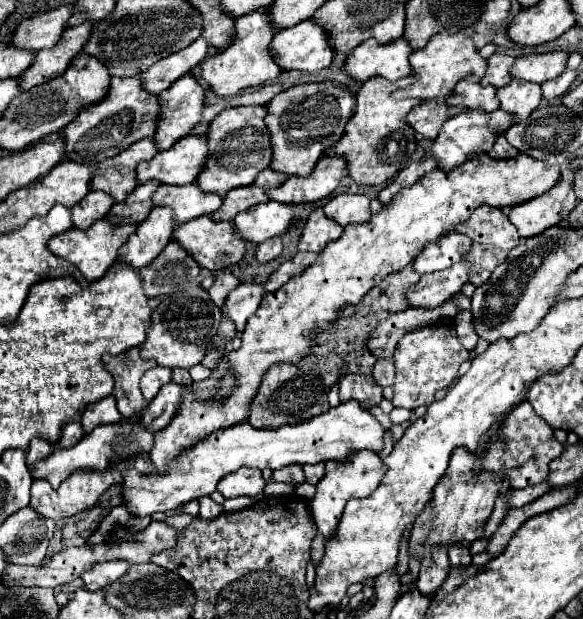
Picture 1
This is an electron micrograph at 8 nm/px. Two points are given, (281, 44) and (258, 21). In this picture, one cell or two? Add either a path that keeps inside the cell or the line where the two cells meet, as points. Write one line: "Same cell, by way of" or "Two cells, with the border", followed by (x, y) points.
Two cells, with the border (276, 31), (273, 40), (269, 44), (269, 52), (284, 73)

